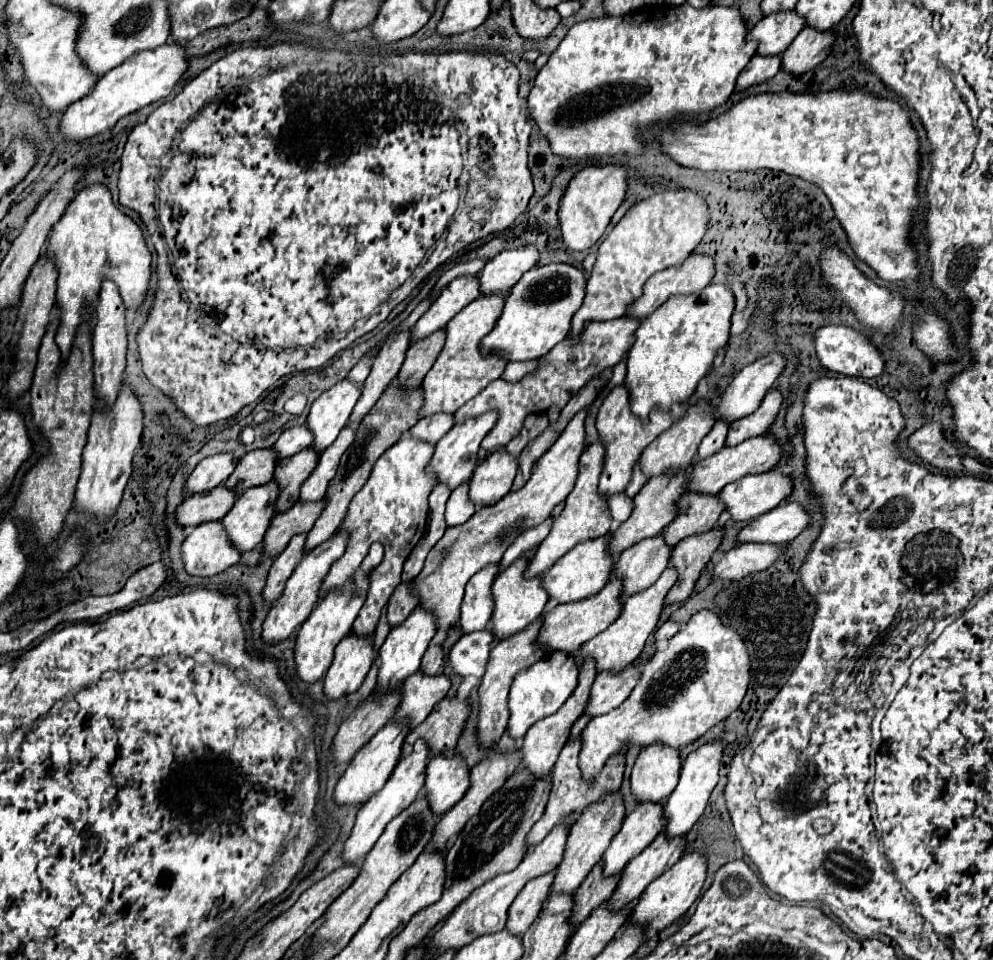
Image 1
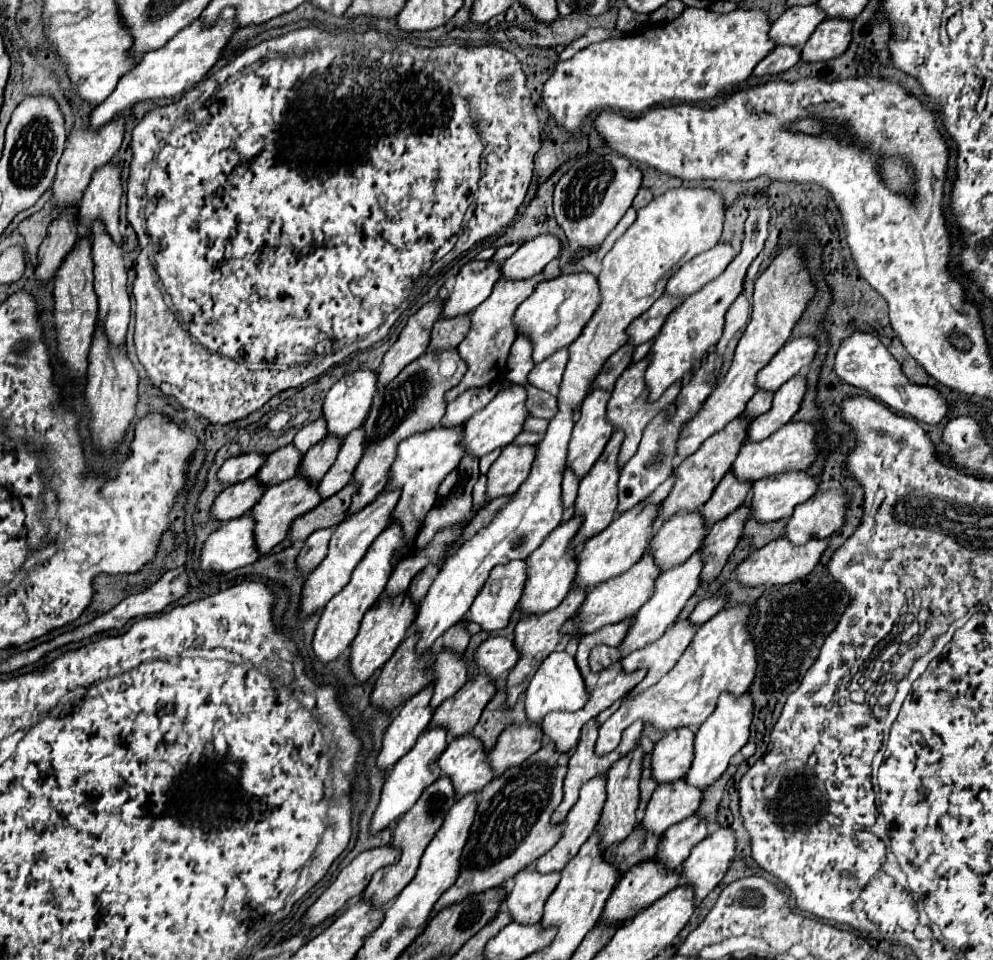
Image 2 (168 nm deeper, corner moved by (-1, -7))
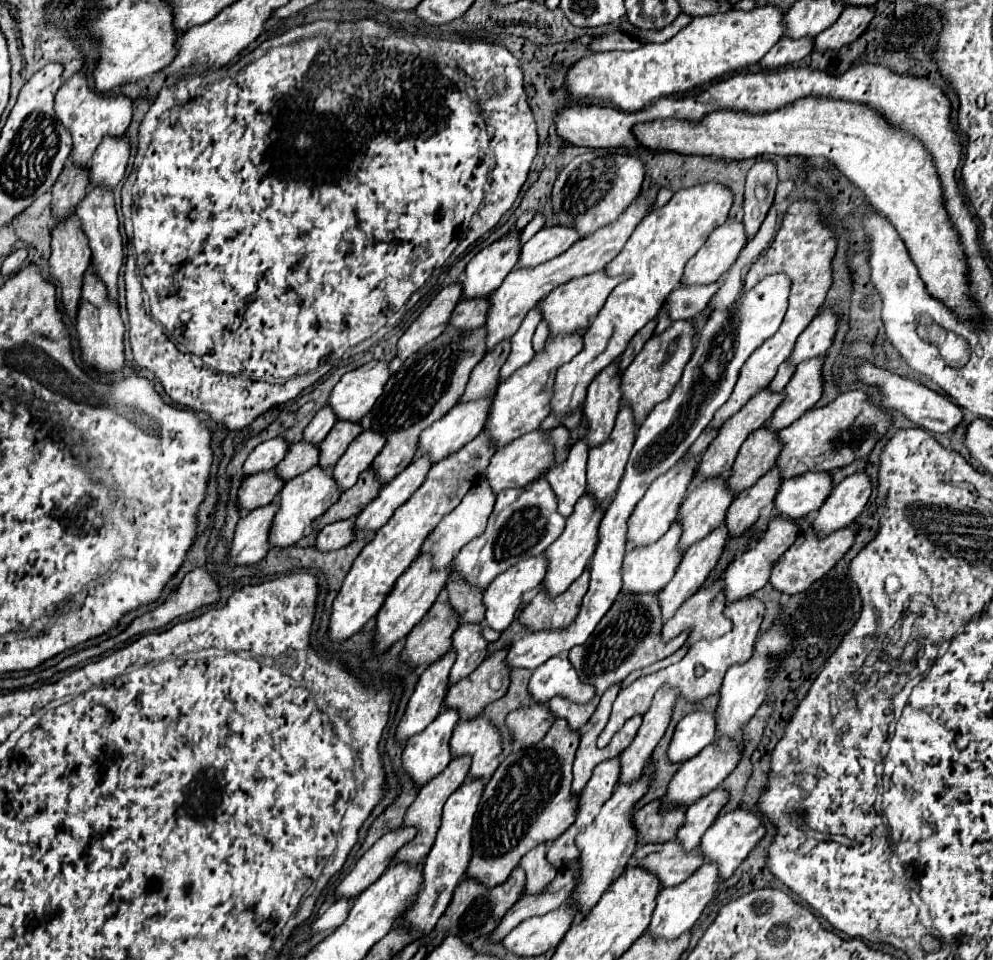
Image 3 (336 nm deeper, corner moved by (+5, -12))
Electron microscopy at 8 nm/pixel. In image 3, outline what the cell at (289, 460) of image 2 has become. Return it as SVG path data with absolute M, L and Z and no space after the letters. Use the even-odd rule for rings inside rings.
M303 440L303 442L297 442L291 446L291 450L283 458L283 462L277 466L277 472L283 480L291 480L297 474L303 474L309 468L317 466L317 462L319 462L317 444L309 444Z

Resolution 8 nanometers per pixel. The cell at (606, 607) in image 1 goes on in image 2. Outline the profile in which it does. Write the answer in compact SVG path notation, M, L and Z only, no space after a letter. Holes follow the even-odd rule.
M647 555L641 557L623 575L609 579L609 581L597 585L595 589L591 589L587 593L583 605L579 607L579 611L569 621L565 621L565 625L561 627L561 633L569 633L569 635L573 635L573 639L581 639L581 637L605 627L605 625L615 625L615 623L621 623L627 617L633 617L639 611L639 607L651 597L653 583L655 583L657 575L659 575L659 571L657 571L653 559L647 557Z

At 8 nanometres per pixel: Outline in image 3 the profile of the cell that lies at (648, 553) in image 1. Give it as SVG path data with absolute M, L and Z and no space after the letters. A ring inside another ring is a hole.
M707 478L699 482L681 506L683 534L679 546L687 550L691 544L699 542L707 532L715 530L725 522L725 514L735 494L727 486L727 478Z

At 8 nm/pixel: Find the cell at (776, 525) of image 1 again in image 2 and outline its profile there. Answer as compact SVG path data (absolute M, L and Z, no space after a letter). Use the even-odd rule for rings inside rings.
M825 491L797 505L785 525L785 537L793 545L803 545L811 539L825 539L841 527L847 497L841 491Z

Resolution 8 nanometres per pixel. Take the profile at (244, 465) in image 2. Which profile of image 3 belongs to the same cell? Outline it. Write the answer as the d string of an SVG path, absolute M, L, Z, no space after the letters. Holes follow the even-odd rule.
M281 436L271 438L271 440L259 444L259 446L249 454L249 458L247 458L245 464L243 464L245 474L249 476L249 474L255 474L255 472L263 472L263 470L275 468L275 466L285 458L289 446L291 446L291 444L289 444L285 438L281 438Z

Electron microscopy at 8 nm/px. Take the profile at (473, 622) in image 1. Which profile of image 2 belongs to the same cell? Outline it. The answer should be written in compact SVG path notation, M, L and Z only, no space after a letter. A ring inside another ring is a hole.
M523 561L497 565L489 573L477 597L473 599L467 617L475 621L483 631L503 629L517 607L523 585L525 585Z

